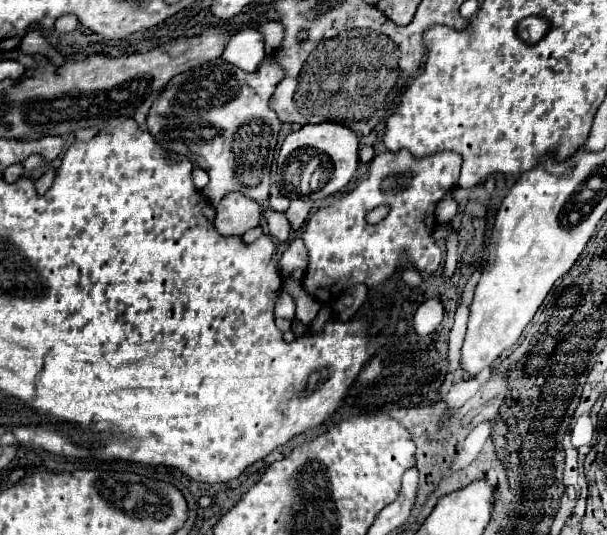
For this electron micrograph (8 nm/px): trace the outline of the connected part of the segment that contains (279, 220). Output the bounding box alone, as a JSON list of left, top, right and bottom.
[264,211,290,243]

